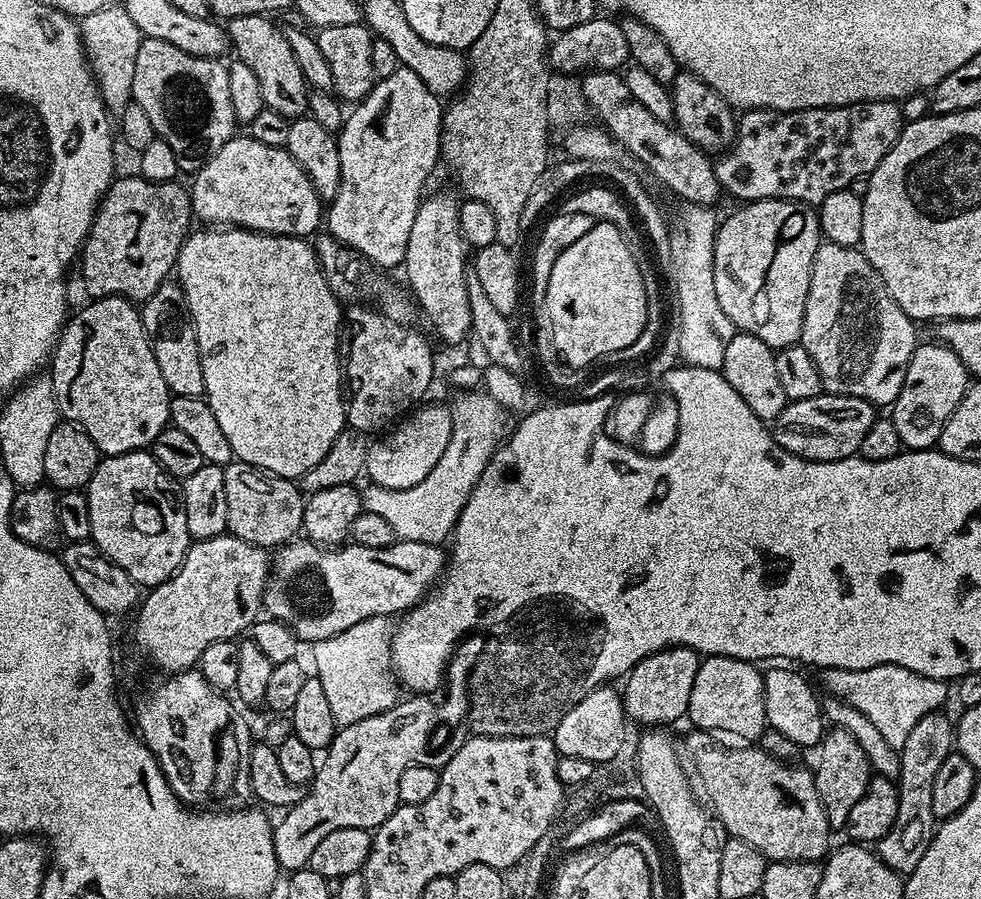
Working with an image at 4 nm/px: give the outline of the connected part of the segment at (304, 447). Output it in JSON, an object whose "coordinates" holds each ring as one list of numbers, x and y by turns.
{"coordinates":[[208,226,204,232,193,231,184,240,180,252,176,256,174,269,175,279,184,291,184,302,188,305,188,315,198,338,198,354,202,358,202,378,204,379,203,399,208,401,210,410,214,410,214,418,222,434,226,434,226,442,230,442,230,450,235,459,255,468,262,468,273,476,284,476,287,480,296,480,306,474,334,446,334,438,346,427,346,392,342,387,342,340,340,344,340,320,342,324,341,301,330,290,320,263,316,257,316,249,307,239,298,236,275,236,265,232,252,232,249,228,233,228,231,226]]}

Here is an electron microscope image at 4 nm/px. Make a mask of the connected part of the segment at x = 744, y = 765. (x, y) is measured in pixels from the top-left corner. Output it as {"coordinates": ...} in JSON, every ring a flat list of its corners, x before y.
{"coordinates":[[703,730,689,731,688,756,704,783,707,803,729,837,750,842,768,857,769,861,778,860,815,860,823,861,829,855,828,815,818,798,816,778,811,771,799,768,799,763,775,760,758,746,740,746,744,748,716,748,711,735]]}

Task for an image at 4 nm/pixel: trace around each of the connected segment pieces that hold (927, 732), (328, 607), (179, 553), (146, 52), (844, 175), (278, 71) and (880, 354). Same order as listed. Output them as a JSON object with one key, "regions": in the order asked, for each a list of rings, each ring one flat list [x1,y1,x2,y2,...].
{"regions":[[[943,711,927,712,910,730,906,738,906,746,898,749,901,770,898,777,900,797,898,798,898,818,894,818,894,826,890,826,888,833,876,841,874,851,890,870,901,874,907,874,922,862,922,854,932,841,932,833,938,827,938,821,934,814,933,795,934,777,942,762,954,751,954,720,953,717,943,716]],[[300,538,295,542,289,542,279,549,274,556,274,588,276,584,276,612,275,619,278,619,291,628,296,634,297,641,315,642,334,638,334,634,342,634,342,630,350,630,350,626,358,626,358,622,369,620,375,616,391,617,392,612,407,613,414,608,420,601,423,601,425,595,432,591,434,585,441,579,442,573,446,567,446,552,439,544,423,544,422,542,410,542,409,540,397,539,396,543,390,548,371,548,370,546,358,546,348,542,343,546,321,546,309,542,307,539]],[[151,451,127,452,104,456,90,478,86,495,90,506,90,540,117,568,126,570,133,584,151,590,166,582,184,562,190,537,186,530,186,514,181,497,172,489,173,481]],[[144,38,141,42,131,99,146,110,157,137,178,154,217,152,238,132,234,102,230,102,228,64,220,58,186,54,186,50,158,38]],[[867,100,861,104,807,108,780,115,767,108,750,108,739,117,732,147,715,161,716,177,721,189,727,195,729,192,737,196,740,202,795,200,797,204,819,206,830,194,843,188,851,189,855,180,863,181,871,176,878,162,882,162,894,142,898,142,905,123,903,107,895,100]],[[242,14,238,18,227,21,226,31,231,51,243,60,258,78,258,86,262,89,264,107,278,110,278,114,289,118,300,118,308,112,308,84,304,80,302,70,298,70,298,62,294,59,294,50,290,50,290,42,286,42,283,31,271,24,268,16]],[[827,242,821,243,820,249,814,254,814,266,810,274,810,294,806,298,806,314,802,322,800,343,803,344,806,354,810,354,810,358,814,358,814,366,818,366,820,383,825,393,833,396,853,396,854,398,862,398,866,402,870,402,877,406,883,406,883,404,884,406,891,406,902,390,902,382,906,378,908,363,912,360,912,353,915,352,918,347,916,328,917,325,898,306,898,302,894,302,894,298,886,290,886,286,882,282,878,270,874,270,874,266,870,266,870,262,864,257,864,253,859,247,847,248,846,246,838,246,837,244,830,244]]]}

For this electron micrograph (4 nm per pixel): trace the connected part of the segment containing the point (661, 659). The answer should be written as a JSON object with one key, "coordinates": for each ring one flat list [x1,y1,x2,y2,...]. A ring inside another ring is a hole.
{"coordinates":[[663,648,660,652,650,653,645,660,640,660,634,665,623,681,622,699,624,702,624,715,629,721,640,726,668,726,675,720,684,720,688,715,690,706,690,690,694,690,694,678,698,675,698,666,701,662,699,652,689,648]]}

